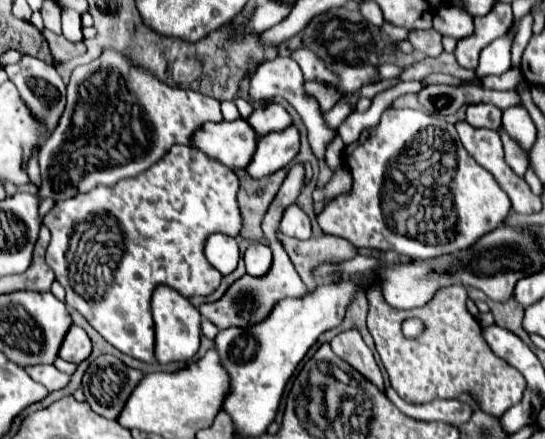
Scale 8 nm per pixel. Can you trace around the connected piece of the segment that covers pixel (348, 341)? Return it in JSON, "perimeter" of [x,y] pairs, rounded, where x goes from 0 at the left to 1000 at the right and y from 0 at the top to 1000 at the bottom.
{"perimeter":[[[655,754],[622,759],[607,777],[607,795],[611,795],[615,809],[622,809],[644,836],[651,836],[659,850],[666,850],[666,859],[673,859],[695,886],[703,886],[703,859],[699,859],[695,831],[688,827],[684,804],[677,800],[677,790],[670,786],[670,777],[662,772],[662,763]]]}

